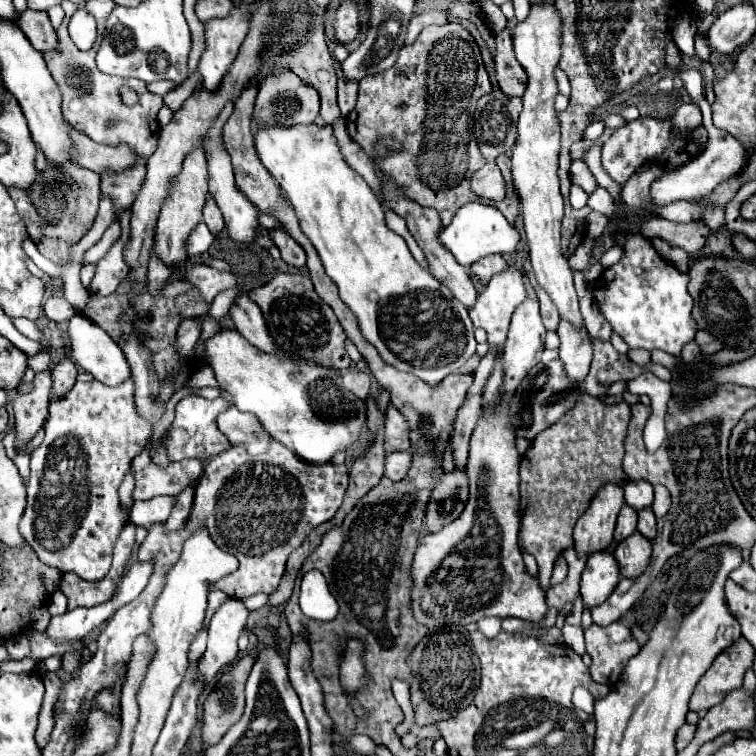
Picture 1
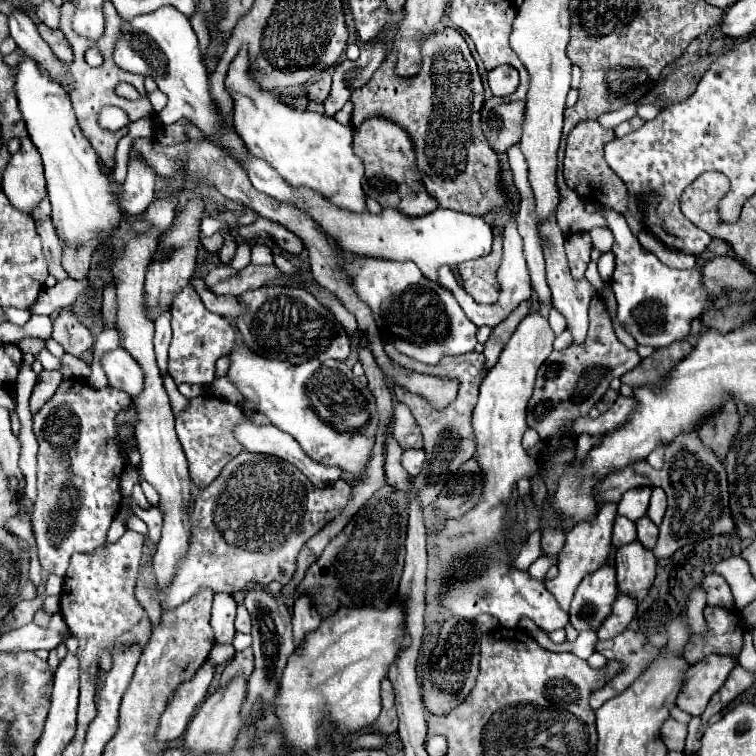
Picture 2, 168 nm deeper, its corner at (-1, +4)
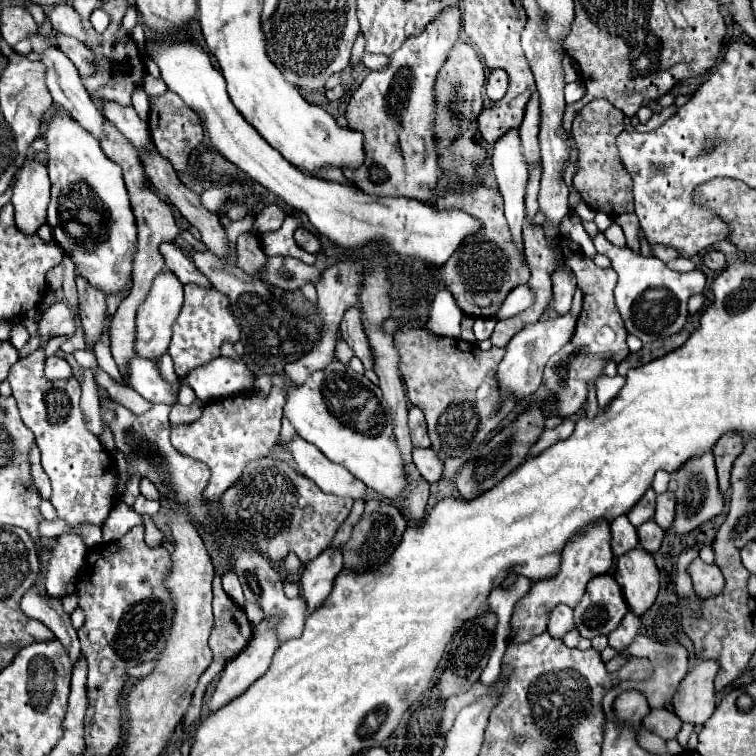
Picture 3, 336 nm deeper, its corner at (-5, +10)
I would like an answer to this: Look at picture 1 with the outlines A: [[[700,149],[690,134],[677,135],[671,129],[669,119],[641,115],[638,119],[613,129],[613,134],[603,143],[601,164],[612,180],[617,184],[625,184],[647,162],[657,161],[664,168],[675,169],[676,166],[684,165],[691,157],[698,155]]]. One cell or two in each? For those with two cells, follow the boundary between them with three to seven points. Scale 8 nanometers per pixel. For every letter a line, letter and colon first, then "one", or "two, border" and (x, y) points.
A: one

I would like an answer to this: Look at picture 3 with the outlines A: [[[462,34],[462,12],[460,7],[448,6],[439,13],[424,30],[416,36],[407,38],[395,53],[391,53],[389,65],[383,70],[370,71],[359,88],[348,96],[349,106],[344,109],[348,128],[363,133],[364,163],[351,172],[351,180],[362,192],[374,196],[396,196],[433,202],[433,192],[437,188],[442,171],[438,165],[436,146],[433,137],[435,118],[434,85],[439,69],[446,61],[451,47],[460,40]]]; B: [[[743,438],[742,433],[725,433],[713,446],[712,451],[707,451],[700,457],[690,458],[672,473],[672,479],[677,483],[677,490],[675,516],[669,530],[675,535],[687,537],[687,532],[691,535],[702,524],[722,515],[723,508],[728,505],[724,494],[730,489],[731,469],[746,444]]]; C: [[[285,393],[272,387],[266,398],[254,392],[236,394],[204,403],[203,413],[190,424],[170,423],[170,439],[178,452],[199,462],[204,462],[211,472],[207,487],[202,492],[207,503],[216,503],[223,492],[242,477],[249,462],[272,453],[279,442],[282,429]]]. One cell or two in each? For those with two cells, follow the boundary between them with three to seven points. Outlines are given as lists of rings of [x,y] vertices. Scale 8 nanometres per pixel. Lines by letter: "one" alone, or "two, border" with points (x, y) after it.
A: one
B: two, border (712, 451), (718, 488), (723, 494)
C: one

